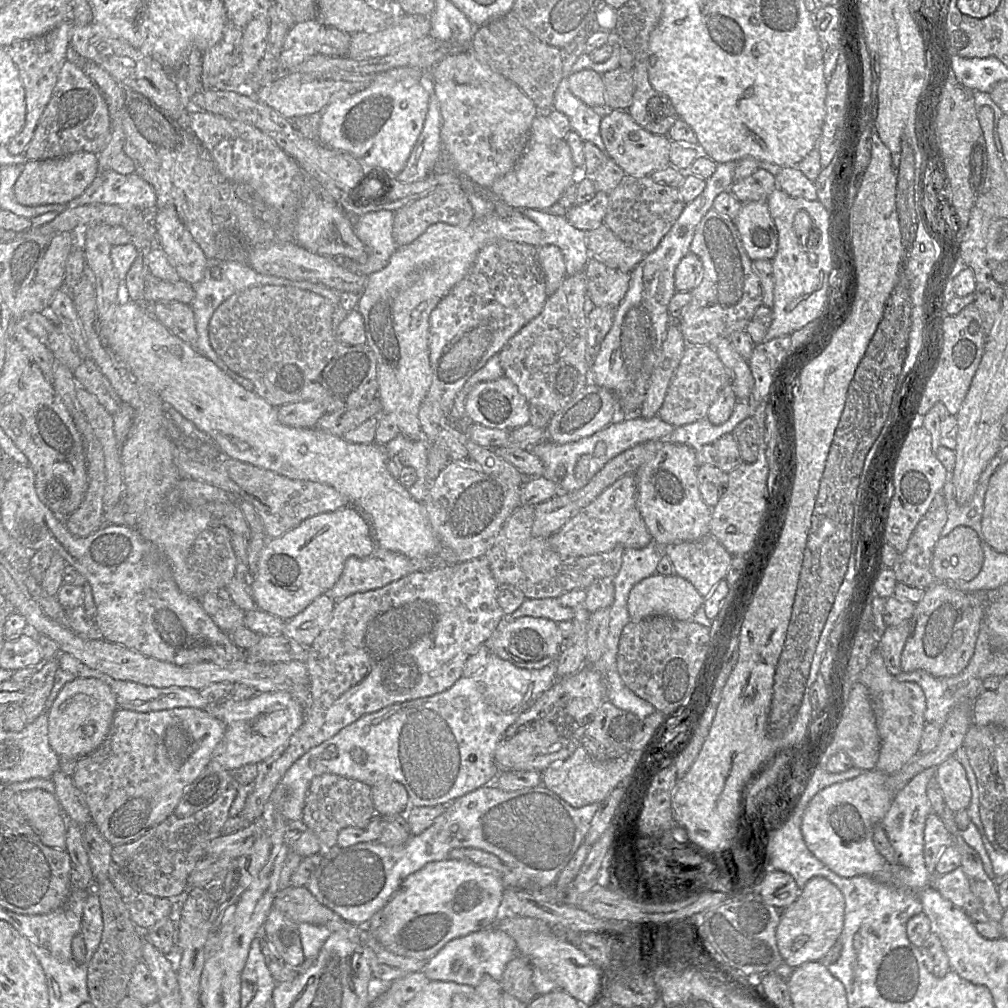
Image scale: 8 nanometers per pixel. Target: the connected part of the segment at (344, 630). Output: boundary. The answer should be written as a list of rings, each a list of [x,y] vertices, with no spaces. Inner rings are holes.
[[[479,557],[466,562],[438,567],[436,569],[414,572],[382,588],[363,593],[356,593],[337,602],[330,622],[314,640],[312,645],[308,647],[309,651],[305,664],[309,676],[310,700],[305,711],[305,719],[303,724],[271,757],[259,764],[256,764],[258,774],[253,783],[254,789],[248,796],[244,809],[240,815],[242,815],[249,823],[253,823],[263,817],[266,817],[269,814],[269,798],[292,764],[311,748],[316,747],[330,739],[341,729],[355,722],[360,717],[377,712],[396,703],[403,703],[406,701],[433,696],[450,688],[460,677],[462,677],[463,667],[467,658],[475,653],[478,648],[492,635],[495,628],[504,617],[504,614],[496,600],[496,590],[498,586],[499,584],[490,570],[488,560],[486,557]]]

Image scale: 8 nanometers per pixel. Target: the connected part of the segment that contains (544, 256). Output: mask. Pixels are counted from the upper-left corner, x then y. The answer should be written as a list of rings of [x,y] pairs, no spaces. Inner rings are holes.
[[[552,244],[539,246],[538,258],[544,272],[548,297],[556,292],[566,278],[566,264],[560,248]]]

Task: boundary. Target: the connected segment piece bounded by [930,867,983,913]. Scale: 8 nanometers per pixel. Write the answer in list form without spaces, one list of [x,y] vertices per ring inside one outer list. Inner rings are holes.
[[[962,867],[943,875],[936,875],[930,886],[933,886],[945,899],[965,913],[983,911],[982,903],[972,892]]]

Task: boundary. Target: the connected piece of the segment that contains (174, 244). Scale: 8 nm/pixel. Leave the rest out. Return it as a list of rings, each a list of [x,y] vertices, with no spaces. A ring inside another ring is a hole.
[[[174,206],[158,209],[153,223],[160,246],[180,280],[195,284],[202,280],[209,258],[196,242]]]

